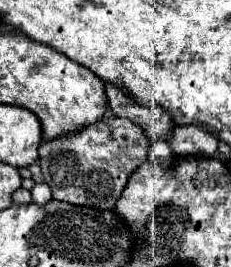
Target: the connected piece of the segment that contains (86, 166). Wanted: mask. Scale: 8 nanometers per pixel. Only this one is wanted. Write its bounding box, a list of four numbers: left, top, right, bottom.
[39,118,149,208]

